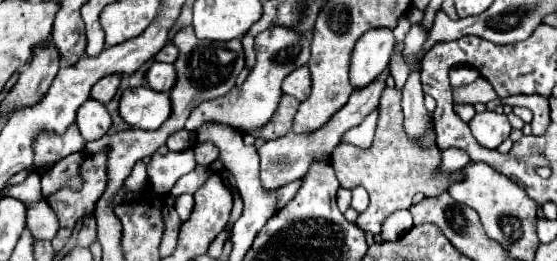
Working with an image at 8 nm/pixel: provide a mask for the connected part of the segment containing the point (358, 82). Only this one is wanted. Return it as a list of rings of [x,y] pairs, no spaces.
[[[373,29],[367,31],[353,49],[349,81],[353,89],[367,87],[389,63],[393,53],[393,31],[391,29]]]

